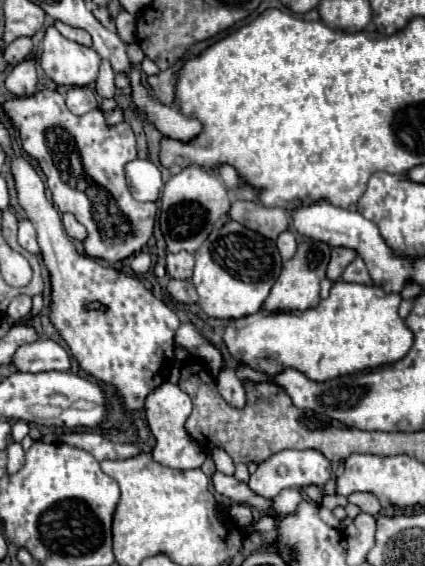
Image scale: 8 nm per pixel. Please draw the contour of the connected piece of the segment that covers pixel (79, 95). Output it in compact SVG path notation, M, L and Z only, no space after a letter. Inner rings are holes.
M70 88L66 92L66 106L70 108L70 112L82 116L90 110L96 110L98 98L90 88Z

